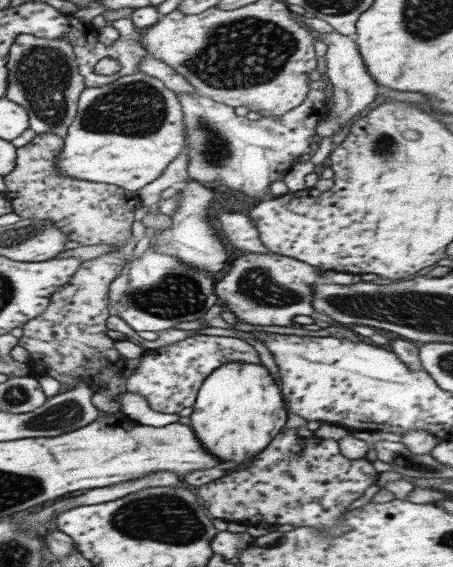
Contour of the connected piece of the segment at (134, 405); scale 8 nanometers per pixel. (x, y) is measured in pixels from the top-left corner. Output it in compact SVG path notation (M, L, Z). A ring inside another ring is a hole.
M121 392L114 399L120 405L120 411L129 419L151 427L163 427L168 423L177 422L178 414L159 413L149 407L145 407L145 399L142 395L133 392Z

